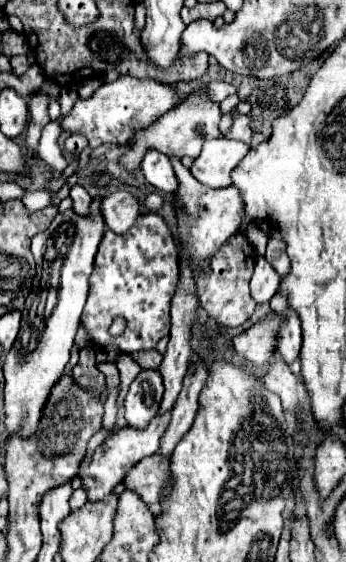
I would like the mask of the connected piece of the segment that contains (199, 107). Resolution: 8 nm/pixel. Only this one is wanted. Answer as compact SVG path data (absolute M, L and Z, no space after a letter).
M193 94L187 102L185 102L185 108L177 108L177 110L169 110L167 114L159 116L157 122L151 122L149 126L145 128L139 128L135 132L135 136L131 138L131 148L119 158L119 164L127 170L127 172L135 172L139 170L141 162L143 162L143 154L147 150L159 150L161 154L173 158L183 158L183 156L189 156L189 158L197 158L199 152L201 152L201 146L205 140L211 140L211 138L217 138L221 132L219 132L219 120L221 120L221 110L219 110L219 104L215 102L209 102L205 96L197 96Z

